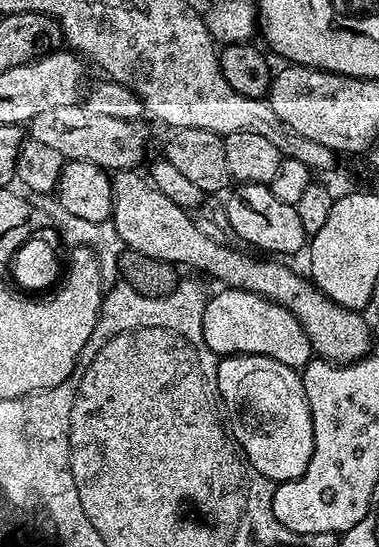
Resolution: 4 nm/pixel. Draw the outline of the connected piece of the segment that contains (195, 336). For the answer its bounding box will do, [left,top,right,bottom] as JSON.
[88,280,215,367]

